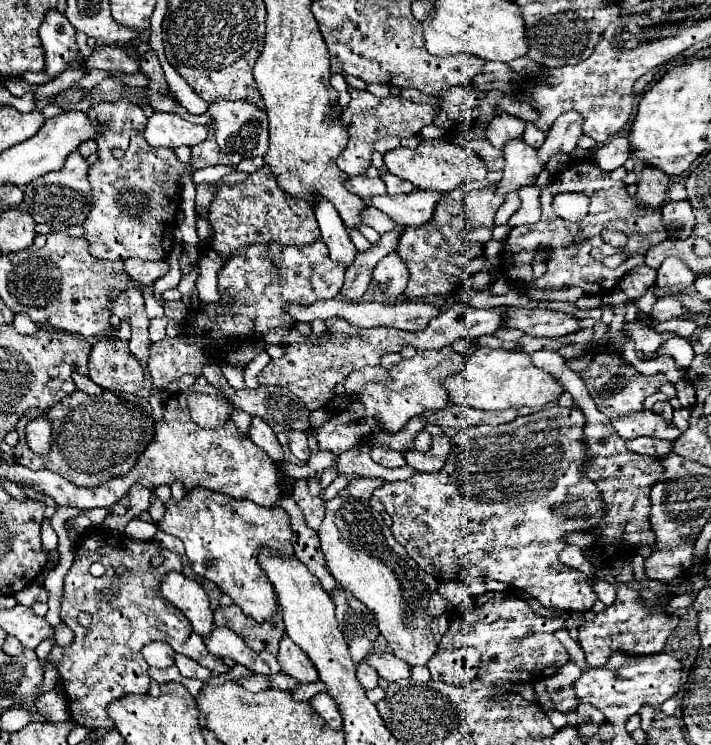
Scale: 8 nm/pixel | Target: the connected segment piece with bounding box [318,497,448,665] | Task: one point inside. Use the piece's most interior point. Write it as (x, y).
(361, 554)

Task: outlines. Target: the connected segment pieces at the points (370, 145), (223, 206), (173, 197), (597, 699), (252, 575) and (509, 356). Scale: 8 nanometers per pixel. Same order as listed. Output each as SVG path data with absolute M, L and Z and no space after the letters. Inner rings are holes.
M350 89L350 95L352 95L352 101L342 111L342 127L348 131L350 139L348 139L346 149L336 159L336 165L348 175L366 173L366 169L372 165L374 143L378 139L386 135L400 135L400 137L416 135L424 125L434 123L438 115L438 106L414 103L406 97L394 97L394 95L376 97L368 91L358 91L358 89Z
M268 165L256 173L250 173L242 183L216 183L216 195L208 207L208 219L214 227L212 249L220 255L222 261L232 259L236 251L256 243L308 245L320 239L320 229L310 205L304 199L296 199L284 193Z
M118 101L114 105L92 105L88 109L88 117L92 117L102 129L96 139L98 143L98 161L88 171L88 183L92 189L92 209L82 223L84 239L90 245L90 253L98 259L116 261L116 259L130 259L138 257L144 261L164 261L170 255L174 243L174 229L176 229L176 211L180 205L182 193L182 173L194 173L190 163L182 163L174 149L168 147L150 147L142 137L146 127L146 115L142 107L134 105L132 101ZM112 149L122 149L124 157L116 159Z
M614 651L604 667L582 671L572 689L576 691L578 703L590 703L598 707L612 725L624 725L644 703L658 707L672 697L680 689L680 671L680 661L666 653L630 657L630 653Z
M194 487L182 501L170 499L160 527L182 539L190 567L198 575L214 581L246 615L256 621L266 621L276 613L274 587L258 565L258 549L268 545L284 555L292 555L290 519L282 507L266 509L248 499L234 499L224 493Z
M478 347L468 357L464 369L456 371L442 379L448 397L456 405L482 409L482 411L506 411L520 407L542 407L560 397L562 389L556 379L536 365L524 351L506 351L506 349L490 349Z

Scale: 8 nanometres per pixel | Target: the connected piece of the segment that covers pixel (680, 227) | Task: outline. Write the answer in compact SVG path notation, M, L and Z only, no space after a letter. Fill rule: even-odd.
M666 201L662 207L662 221L674 239L686 239L694 227L694 213L688 201Z

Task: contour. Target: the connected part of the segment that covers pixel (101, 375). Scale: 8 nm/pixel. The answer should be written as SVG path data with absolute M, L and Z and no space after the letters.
M100 339L90 351L88 367L88 377L102 389L130 395L144 389L144 369L130 353L126 339Z

